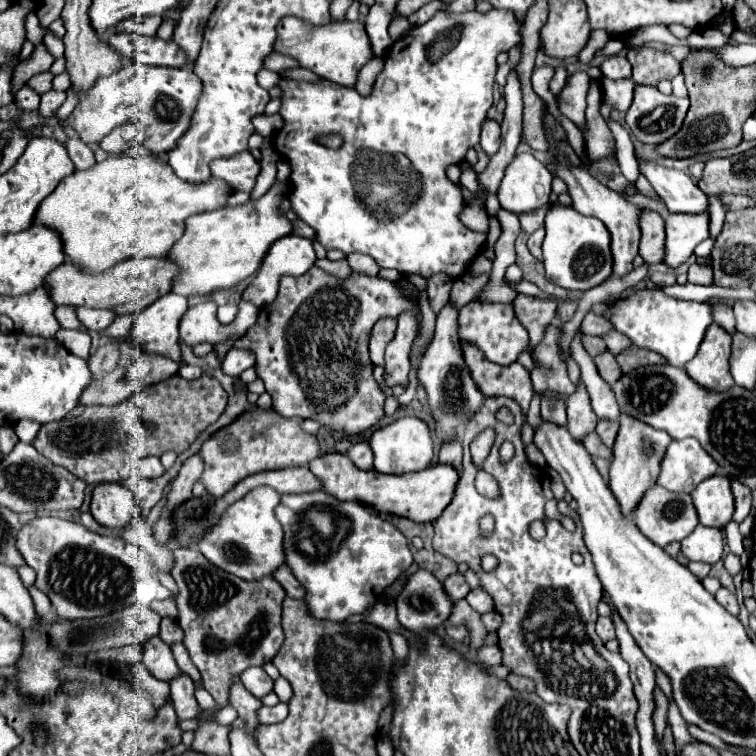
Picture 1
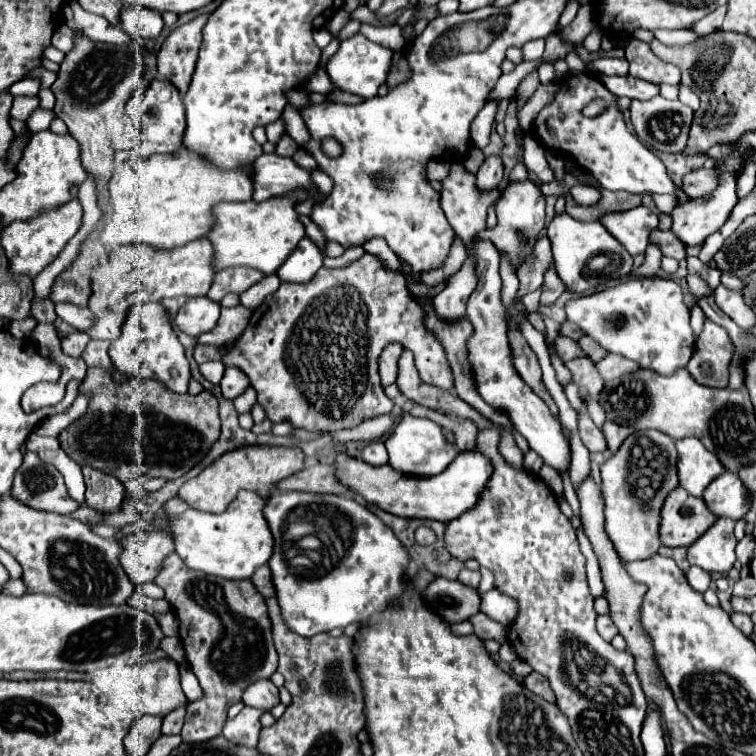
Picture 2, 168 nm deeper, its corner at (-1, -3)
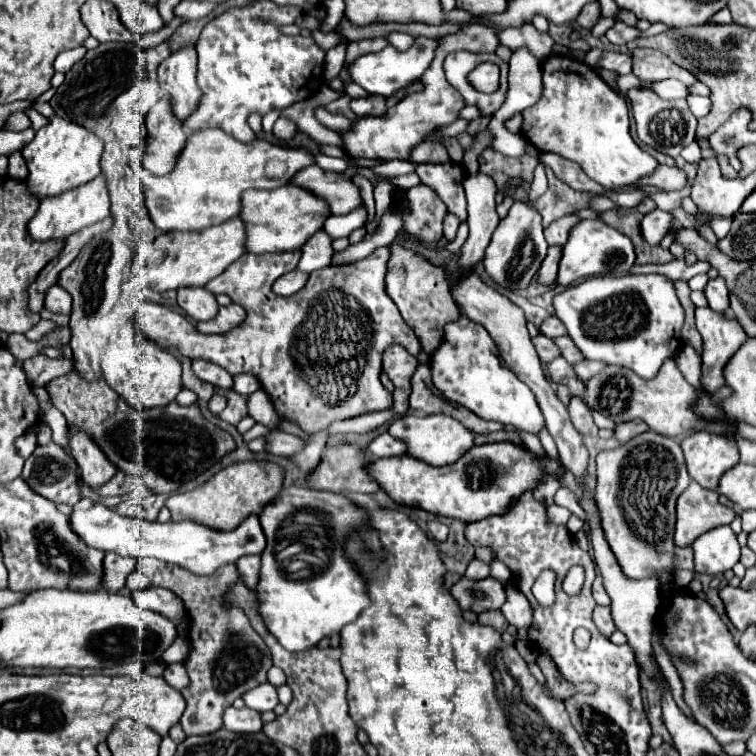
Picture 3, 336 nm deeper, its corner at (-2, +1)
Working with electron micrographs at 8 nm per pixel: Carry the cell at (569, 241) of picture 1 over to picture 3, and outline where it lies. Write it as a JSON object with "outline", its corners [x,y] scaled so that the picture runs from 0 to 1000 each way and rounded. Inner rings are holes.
{"outline":[[[772,290],[757,300],[754,313],[751,313],[749,324],[743,327],[738,377],[751,380],[775,366],[796,364],[796,361],[825,364],[833,358],[836,351],[839,351],[839,327],[828,311],[823,311],[820,306],[812,306],[810,300],[804,300],[802,295],[796,295],[791,290]]]}

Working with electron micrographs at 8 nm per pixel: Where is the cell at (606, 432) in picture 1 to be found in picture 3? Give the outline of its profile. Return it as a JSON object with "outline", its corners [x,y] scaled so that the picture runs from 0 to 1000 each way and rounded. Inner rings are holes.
{"outline":[[[839,554],[839,557],[831,557],[831,560],[817,560],[815,567],[812,567],[812,578],[815,578],[820,586],[828,586],[828,583],[833,583],[836,578],[847,575],[849,570],[857,570],[854,560]]]}

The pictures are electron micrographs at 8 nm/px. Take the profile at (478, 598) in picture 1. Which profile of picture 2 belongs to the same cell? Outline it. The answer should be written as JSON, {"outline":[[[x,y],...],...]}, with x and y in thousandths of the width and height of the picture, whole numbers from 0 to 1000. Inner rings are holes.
{"outline":[[[649,779],[636,787],[636,808],[665,827],[676,827],[684,819],[684,795],[657,779]]]}

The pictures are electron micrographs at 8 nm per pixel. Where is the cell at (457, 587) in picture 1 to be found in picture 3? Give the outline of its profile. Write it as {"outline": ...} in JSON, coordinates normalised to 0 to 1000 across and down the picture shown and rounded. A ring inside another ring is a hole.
{"outline":[[[627,739],[627,742],[619,747],[619,753],[616,753],[614,761],[616,761],[619,766],[643,766],[643,763],[648,761],[648,750],[646,750],[646,745],[638,745],[638,742]]]}

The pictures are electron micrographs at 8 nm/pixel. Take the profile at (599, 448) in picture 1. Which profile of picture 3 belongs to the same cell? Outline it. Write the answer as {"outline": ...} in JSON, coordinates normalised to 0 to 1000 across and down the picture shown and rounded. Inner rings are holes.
{"outline":[[[757,525],[754,536],[751,536],[751,546],[754,546],[754,554],[757,554],[759,565],[762,565],[770,575],[783,575],[783,578],[791,575],[791,565],[788,565],[788,560],[783,557],[783,549],[780,549],[780,544],[778,544],[778,538],[772,536],[770,528]]]}

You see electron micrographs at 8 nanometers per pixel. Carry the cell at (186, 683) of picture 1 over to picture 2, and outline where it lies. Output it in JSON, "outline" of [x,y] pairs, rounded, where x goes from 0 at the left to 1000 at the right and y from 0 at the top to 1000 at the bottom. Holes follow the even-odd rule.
{"outline":[[[237,935],[234,940],[226,940],[216,951],[216,972],[237,972],[242,962],[242,948],[245,948],[245,935]]]}

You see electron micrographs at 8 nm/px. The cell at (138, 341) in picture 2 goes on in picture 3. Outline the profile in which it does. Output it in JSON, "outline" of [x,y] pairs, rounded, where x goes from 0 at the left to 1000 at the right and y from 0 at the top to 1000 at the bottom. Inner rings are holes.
{"outline":[[[177,419],[156,438],[156,448],[143,454],[135,470],[135,493],[146,512],[161,522],[175,538],[214,538],[233,528],[241,512],[241,483],[209,454],[190,448],[180,433]]]}

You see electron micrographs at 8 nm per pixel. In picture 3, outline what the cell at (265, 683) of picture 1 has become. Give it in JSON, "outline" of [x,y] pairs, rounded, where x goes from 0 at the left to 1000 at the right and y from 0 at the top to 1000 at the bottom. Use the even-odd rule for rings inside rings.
{"outline":[[[347,903],[336,911],[331,911],[328,917],[323,917],[320,922],[325,927],[325,935],[336,938],[336,940],[360,940],[368,933],[368,919],[365,919],[365,909],[360,903]]]}

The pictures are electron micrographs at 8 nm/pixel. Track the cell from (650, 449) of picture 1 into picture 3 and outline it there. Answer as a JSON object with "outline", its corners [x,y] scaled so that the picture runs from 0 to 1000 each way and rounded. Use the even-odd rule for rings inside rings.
{"outline":[[[852,570],[849,575],[833,581],[812,597],[796,597],[788,604],[791,642],[786,660],[791,660],[791,673],[796,681],[796,700],[807,726],[812,729],[825,761],[833,766],[868,763],[868,755],[889,753],[892,737],[892,692],[894,692],[894,660],[910,644],[913,628],[905,615],[905,602],[899,589],[881,575],[865,570]]]}

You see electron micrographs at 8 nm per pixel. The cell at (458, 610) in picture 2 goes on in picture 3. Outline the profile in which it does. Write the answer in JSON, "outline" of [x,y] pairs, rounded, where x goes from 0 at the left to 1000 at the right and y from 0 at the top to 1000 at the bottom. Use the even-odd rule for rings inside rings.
{"outline":[[[611,763],[606,771],[595,776],[595,787],[606,795],[608,806],[638,811],[648,806],[661,806],[667,798],[667,774],[651,763],[643,763],[638,769],[627,769],[619,763]]]}

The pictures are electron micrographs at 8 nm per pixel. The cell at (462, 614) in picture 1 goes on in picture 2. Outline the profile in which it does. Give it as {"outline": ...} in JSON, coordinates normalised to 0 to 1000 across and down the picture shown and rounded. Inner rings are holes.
{"outline":[[[634,811],[634,813],[626,813],[623,819],[623,827],[628,829],[628,840],[631,843],[639,843],[639,845],[655,845],[660,851],[668,851],[671,848],[671,829],[652,821],[649,816],[644,816],[642,811]]]}

